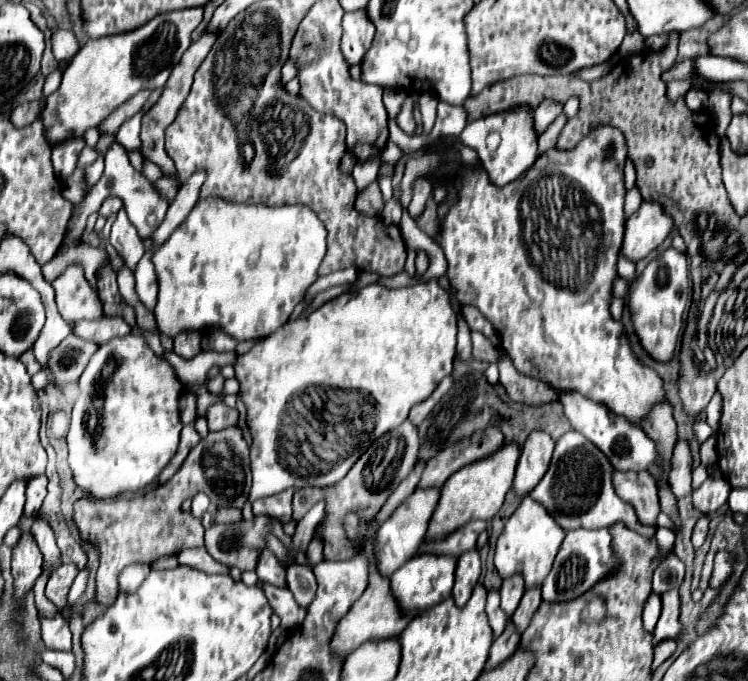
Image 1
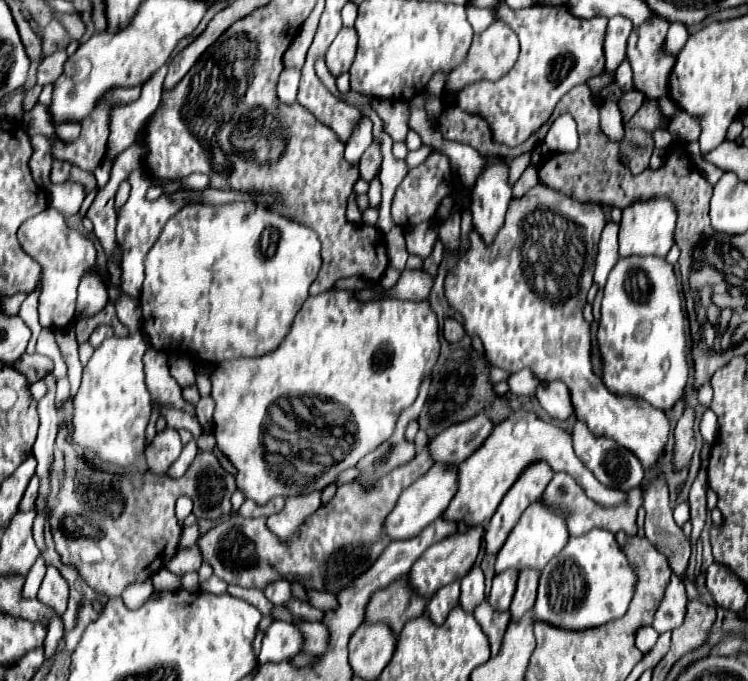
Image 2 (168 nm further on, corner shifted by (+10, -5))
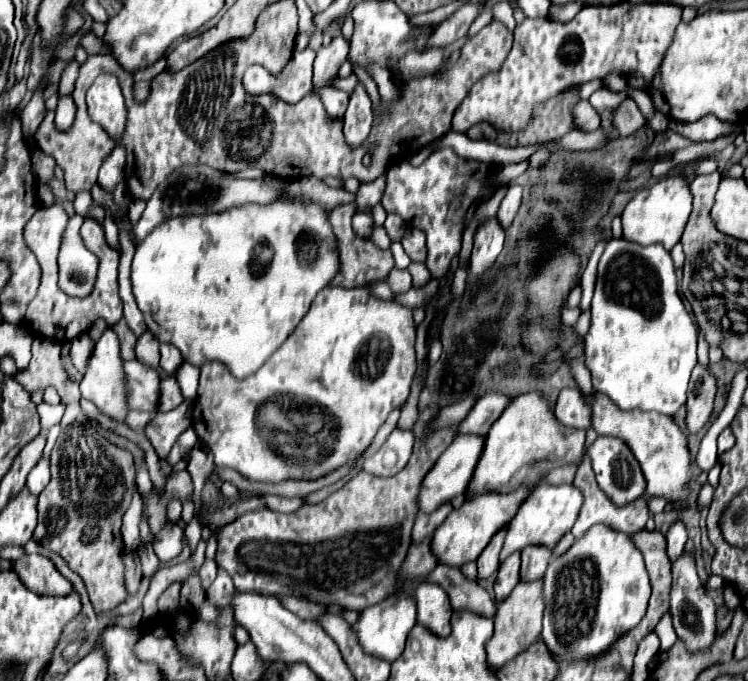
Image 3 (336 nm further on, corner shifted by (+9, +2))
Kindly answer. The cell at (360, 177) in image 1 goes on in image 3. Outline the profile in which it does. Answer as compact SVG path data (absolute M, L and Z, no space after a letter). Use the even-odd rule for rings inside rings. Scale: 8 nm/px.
M355 213L353 217L353 231L363 237L363 239L371 239L373 233L373 219L371 217L363 217L361 213Z

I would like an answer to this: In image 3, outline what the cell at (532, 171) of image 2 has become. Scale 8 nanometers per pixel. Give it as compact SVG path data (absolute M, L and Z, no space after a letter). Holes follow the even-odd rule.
M513 187L507 191L507 195L501 201L501 207L497 211L497 221L503 229L507 229L513 221L513 217L517 215L517 209L521 205L521 187Z

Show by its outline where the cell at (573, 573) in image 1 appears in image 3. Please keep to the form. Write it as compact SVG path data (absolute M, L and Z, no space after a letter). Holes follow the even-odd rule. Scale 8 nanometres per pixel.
M591 527L581 539L573 543L573 547L565 555L551 557L543 581L545 617L541 637L549 653L557 661L597 659L603 653L607 653L621 635L639 625L647 611L647 601L651 597L649 575L641 551L633 545L633 541L627 535L609 531L607 527Z

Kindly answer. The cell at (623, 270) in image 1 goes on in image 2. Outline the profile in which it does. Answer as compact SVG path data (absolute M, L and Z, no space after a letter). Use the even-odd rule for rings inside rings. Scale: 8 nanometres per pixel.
M610 220L604 228L604 234L598 244L598 256L596 256L596 272L594 272L594 282L598 286L604 286L608 280L608 274L618 262L618 228L620 224Z

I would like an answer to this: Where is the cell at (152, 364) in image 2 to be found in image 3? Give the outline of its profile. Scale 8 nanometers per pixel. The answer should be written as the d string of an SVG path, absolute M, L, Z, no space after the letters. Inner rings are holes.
M125 361L125 393L129 409L157 413L159 401L159 375L141 361Z

